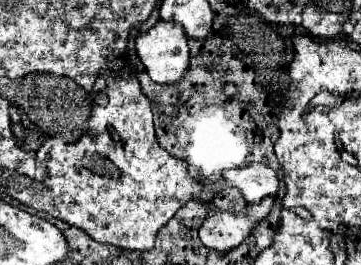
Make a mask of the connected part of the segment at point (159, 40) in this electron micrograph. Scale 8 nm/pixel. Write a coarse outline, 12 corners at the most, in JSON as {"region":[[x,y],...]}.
{"region":[[160,20],[136,38],[156,84],[178,84],[190,68],[182,26]]}

